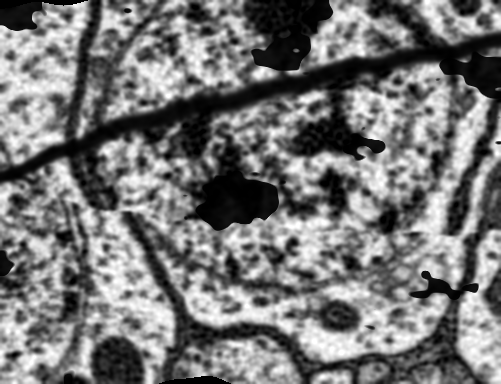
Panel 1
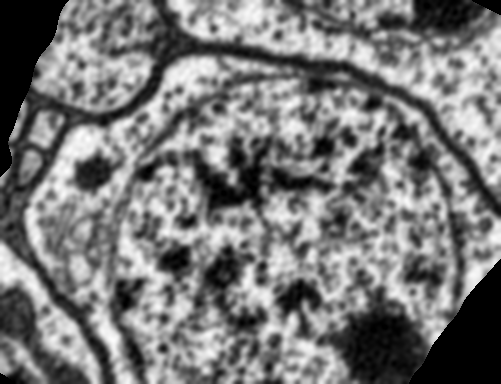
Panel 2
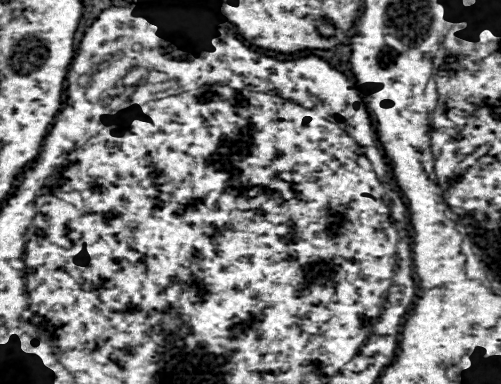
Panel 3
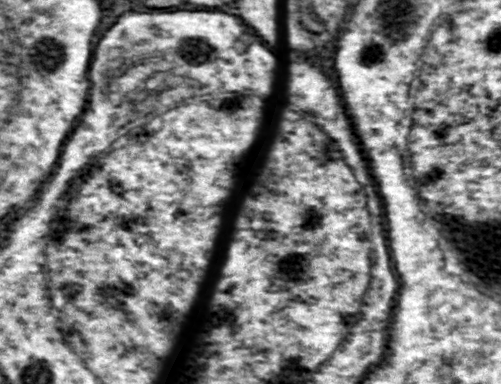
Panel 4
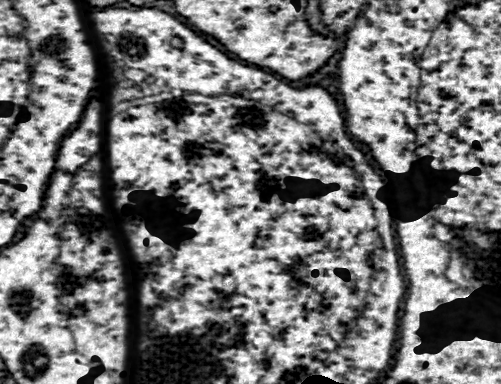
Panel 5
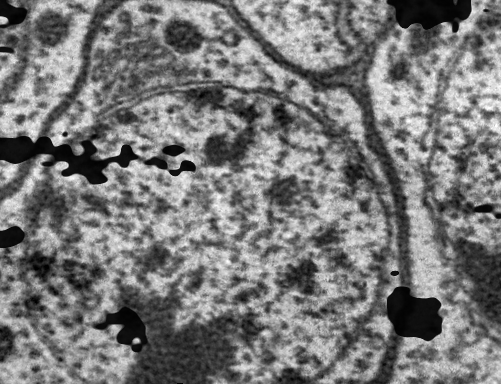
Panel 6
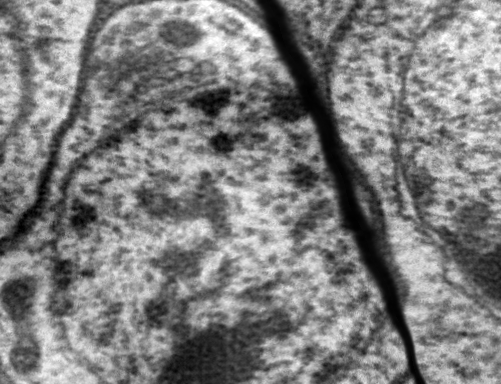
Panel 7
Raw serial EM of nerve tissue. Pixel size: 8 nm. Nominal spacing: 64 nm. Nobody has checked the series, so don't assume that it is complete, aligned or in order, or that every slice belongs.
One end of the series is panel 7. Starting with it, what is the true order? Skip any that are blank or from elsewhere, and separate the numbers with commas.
7, 5, 6, 4, 3, 2, 1

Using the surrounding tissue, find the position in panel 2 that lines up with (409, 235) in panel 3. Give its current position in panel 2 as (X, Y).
(372, 82)

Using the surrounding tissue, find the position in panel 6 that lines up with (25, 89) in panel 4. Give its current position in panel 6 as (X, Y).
(23, 62)

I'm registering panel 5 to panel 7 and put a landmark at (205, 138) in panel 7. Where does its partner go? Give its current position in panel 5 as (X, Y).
(174, 146)

